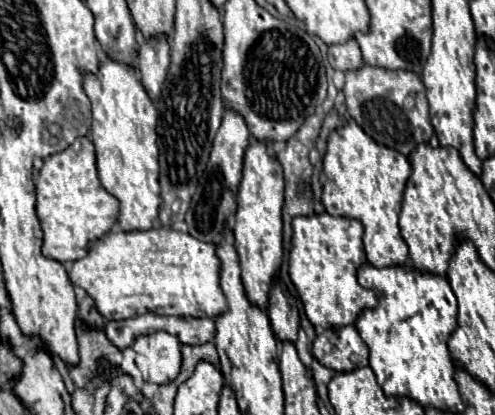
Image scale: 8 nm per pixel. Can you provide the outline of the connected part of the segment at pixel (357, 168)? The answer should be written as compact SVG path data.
M354 120L346 122L340 128L334 128L326 142L326 154L322 158L322 172L326 176L324 190L322 190L322 204L328 214L332 216L348 216L356 218L364 226L364 252L372 266L386 266L386 262L406 262L408 260L408 246L400 236L398 228L398 214L404 184L410 176L410 162L398 150L378 144L370 138Z

